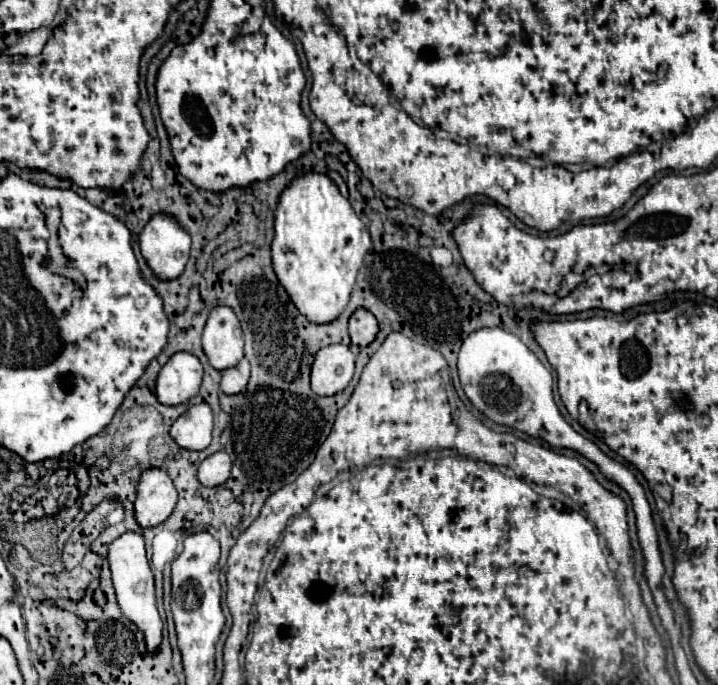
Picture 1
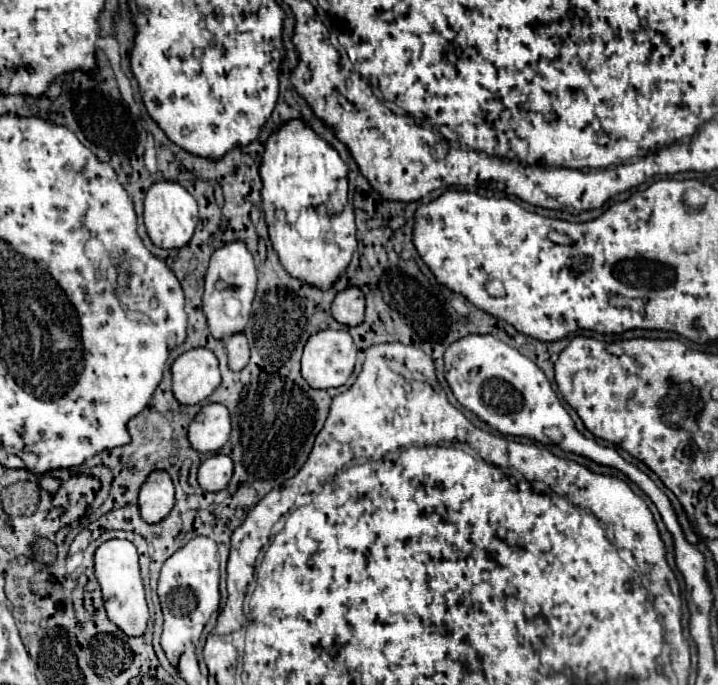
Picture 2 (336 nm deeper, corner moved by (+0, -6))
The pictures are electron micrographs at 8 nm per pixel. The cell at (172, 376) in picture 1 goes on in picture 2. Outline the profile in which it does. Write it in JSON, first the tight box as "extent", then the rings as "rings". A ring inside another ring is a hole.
{"extent":[172,348,220,404],"rings":[[[192,348],[180,354],[172,364],[172,392],[184,404],[200,404],[220,384],[218,358],[206,348]]]}

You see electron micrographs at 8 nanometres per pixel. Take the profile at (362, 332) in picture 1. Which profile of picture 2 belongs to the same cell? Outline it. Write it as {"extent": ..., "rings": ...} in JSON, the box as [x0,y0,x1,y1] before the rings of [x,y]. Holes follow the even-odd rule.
{"extent":[332,288,364,326],"rings":[[[348,288],[340,292],[332,302],[332,316],[346,326],[358,326],[364,322],[364,294],[360,288]]]}

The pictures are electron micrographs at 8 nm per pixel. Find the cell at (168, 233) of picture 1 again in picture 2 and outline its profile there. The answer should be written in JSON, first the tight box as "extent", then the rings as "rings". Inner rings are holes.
{"extent":[144,182,198,250],"rings":[[[156,182],[144,198],[144,224],[154,246],[164,250],[184,248],[190,242],[198,224],[196,200],[176,182]]]}

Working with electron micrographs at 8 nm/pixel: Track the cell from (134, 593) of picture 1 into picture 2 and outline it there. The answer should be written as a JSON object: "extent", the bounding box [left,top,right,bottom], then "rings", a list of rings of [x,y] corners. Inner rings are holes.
{"extent":[94,540,148,636],"rings":[[[108,540],[94,556],[96,578],[102,586],[102,596],[106,602],[108,618],[128,636],[142,636],[148,624],[148,604],[144,598],[144,586],[138,566],[138,552],[130,540]]]}

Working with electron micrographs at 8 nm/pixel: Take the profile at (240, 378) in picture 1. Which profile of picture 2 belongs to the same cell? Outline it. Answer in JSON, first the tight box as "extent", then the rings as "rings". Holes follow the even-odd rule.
{"extent":[226,334,250,370],"rings":[[[234,334],[226,340],[226,354],[228,354],[228,366],[230,370],[242,370],[248,364],[250,348],[244,334]]]}

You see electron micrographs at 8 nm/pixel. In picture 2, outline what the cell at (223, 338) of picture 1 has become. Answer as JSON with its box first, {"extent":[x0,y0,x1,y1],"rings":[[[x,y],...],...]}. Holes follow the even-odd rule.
{"extent":[202,242,258,340],"rings":[[[230,242],[212,254],[210,266],[206,272],[202,310],[206,314],[208,328],[216,340],[224,340],[232,334],[244,332],[246,322],[250,318],[250,306],[254,300],[256,282],[258,278],[256,278],[256,266],[254,266],[252,254],[246,250],[242,242]]]}

